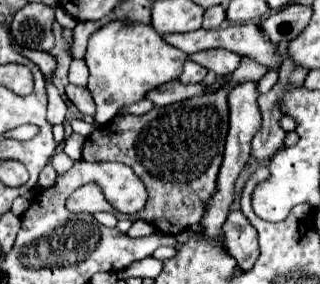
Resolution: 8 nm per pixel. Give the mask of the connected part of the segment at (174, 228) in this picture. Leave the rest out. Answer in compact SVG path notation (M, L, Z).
M242 59L238 71L234 71L232 79L216 89L216 91L206 91L198 97L172 103L166 107L156 107L144 115L124 115L118 117L110 123L104 125L104 129L94 131L84 145L82 159L84 161L118 161L124 165L130 165L132 171L142 179L142 183L148 189L148 201L146 207L134 215L128 215L130 221L144 219L152 223L156 229L168 235L176 235L184 231L190 225L196 225L202 219L204 213L204 203L210 199L214 187L216 187L216 175L222 163L222 153L224 153L224 141L228 133L228 93L230 87L246 81L260 81L266 75L258 63L252 63L252 59Z

